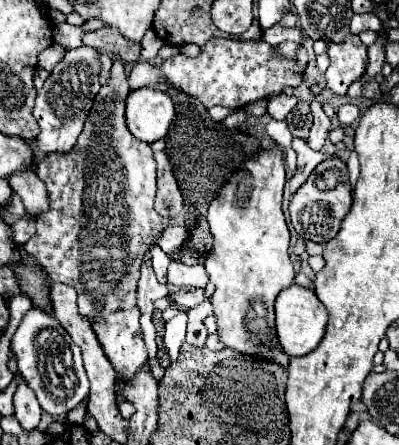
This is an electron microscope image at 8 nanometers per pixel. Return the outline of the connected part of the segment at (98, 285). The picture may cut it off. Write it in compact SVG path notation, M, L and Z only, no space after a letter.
M112 58L112 70L108 82L100 88L94 98L94 106L88 114L86 126L70 154L50 154L36 164L36 174L42 178L48 190L50 208L44 214L38 214L36 234L24 244L24 250L32 254L44 272L52 278L52 282L68 284L78 294L78 312L92 322L92 330L108 356L108 362L116 370L116 392L124 382L134 378L140 366L146 364L148 352L144 346L142 330L130 330L138 326L140 310L136 306L136 286L138 286L138 270L126 266L140 266L140 256L144 256L152 236L170 224L168 218L160 218L154 210L154 194L156 194L156 162L150 144L136 140L124 118L124 100L130 92L124 62Z

